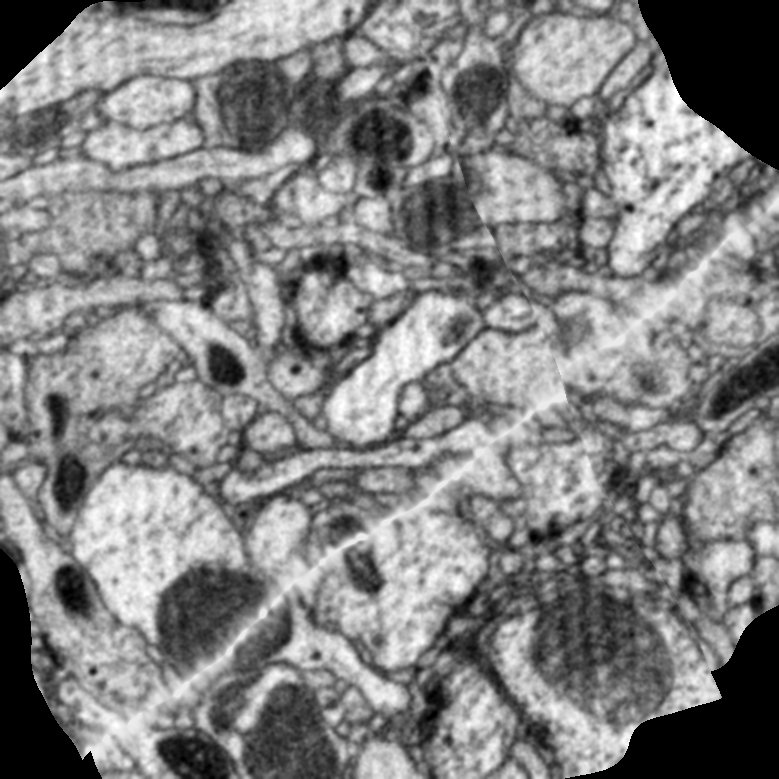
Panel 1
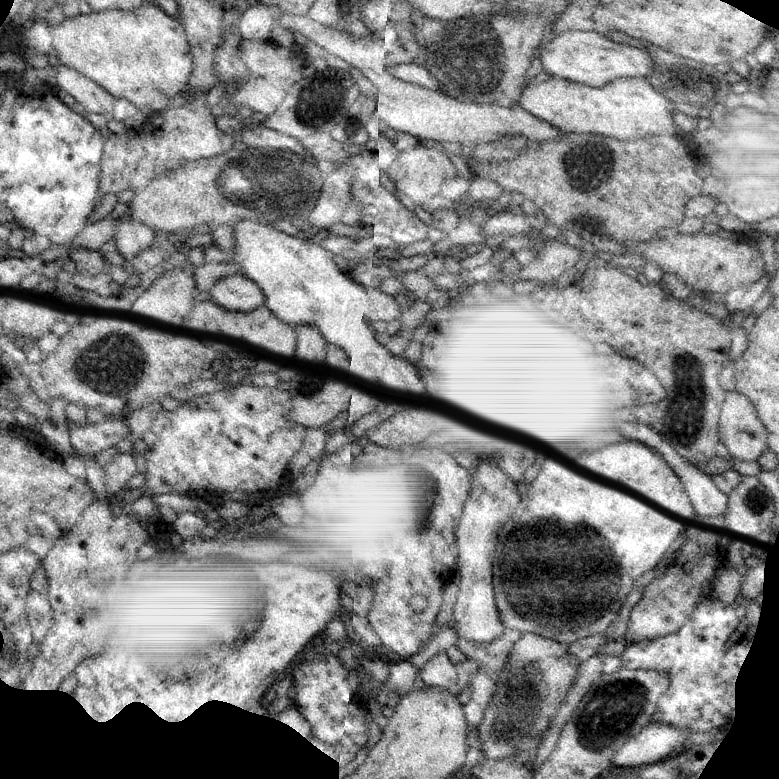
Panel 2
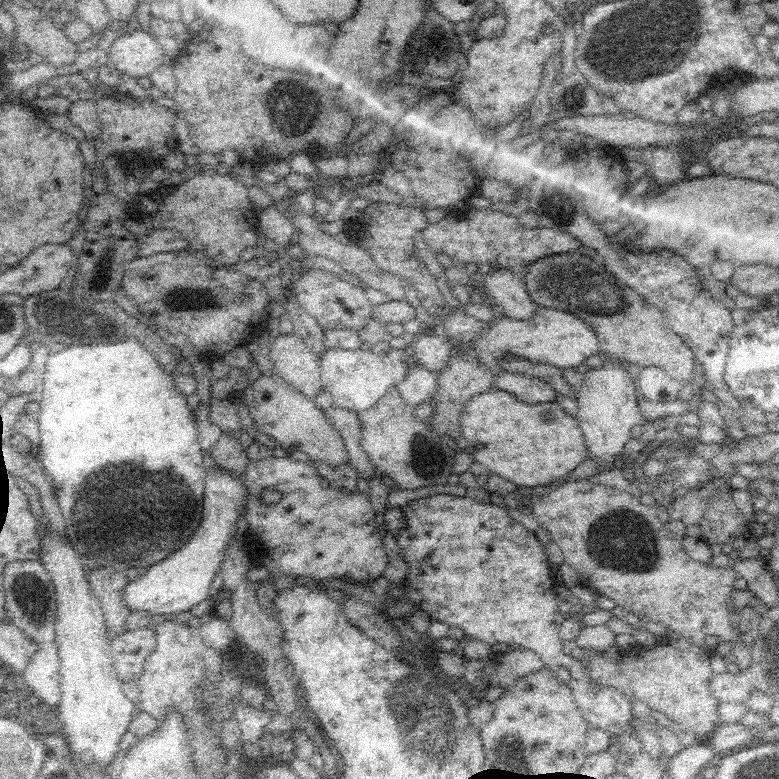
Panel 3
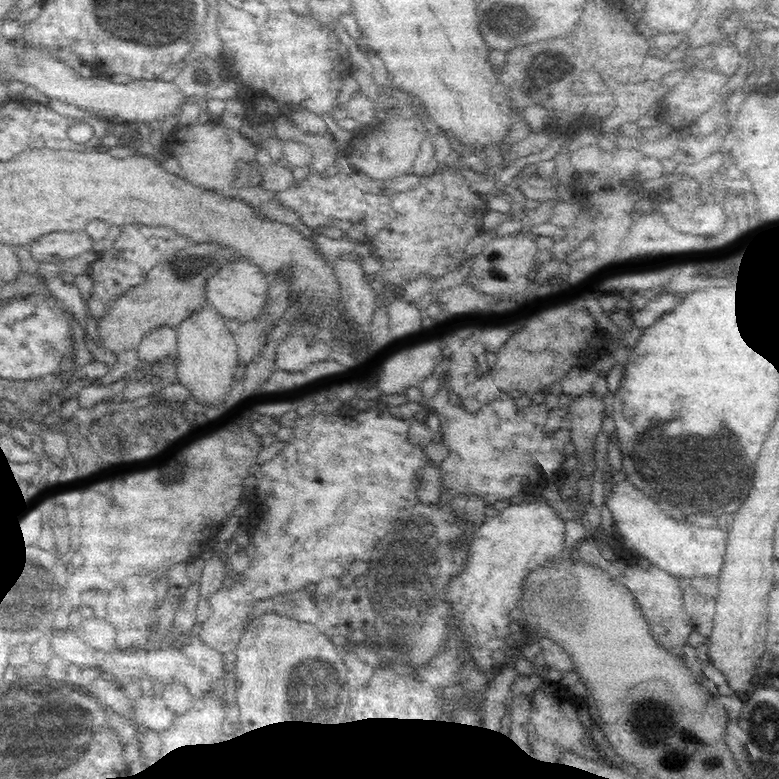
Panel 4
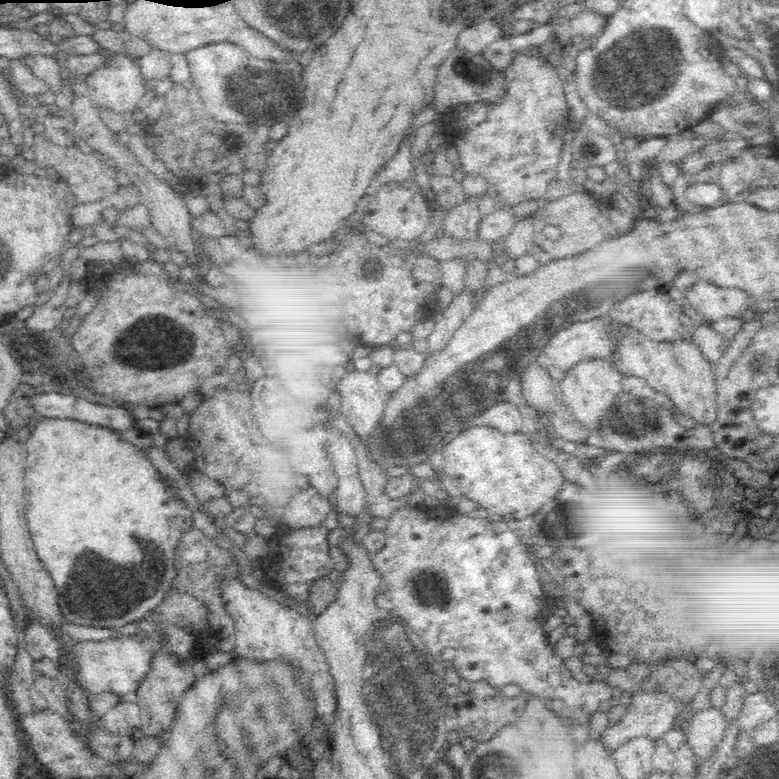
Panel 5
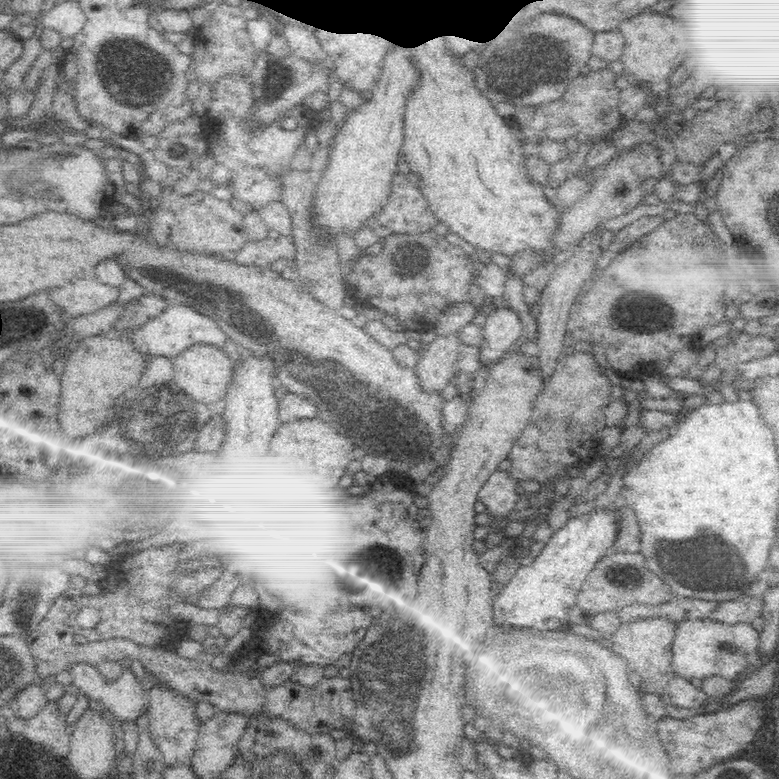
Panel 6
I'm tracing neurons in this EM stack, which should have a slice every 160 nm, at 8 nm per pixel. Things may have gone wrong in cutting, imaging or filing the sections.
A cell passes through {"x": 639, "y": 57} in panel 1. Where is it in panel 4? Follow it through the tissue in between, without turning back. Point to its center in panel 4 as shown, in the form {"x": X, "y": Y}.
{"x": 57, "y": 248}

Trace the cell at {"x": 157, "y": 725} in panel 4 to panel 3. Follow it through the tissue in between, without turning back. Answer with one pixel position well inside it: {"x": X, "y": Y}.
{"x": 683, "y": 768}

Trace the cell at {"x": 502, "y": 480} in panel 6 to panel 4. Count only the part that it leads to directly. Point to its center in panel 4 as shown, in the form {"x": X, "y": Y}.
{"x": 474, "y": 390}

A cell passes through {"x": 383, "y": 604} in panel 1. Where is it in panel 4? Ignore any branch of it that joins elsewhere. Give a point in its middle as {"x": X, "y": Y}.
{"x": 504, "y": 449}

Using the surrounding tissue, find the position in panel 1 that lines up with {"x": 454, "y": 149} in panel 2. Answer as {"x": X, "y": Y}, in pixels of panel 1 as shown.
{"x": 269, "y": 177}

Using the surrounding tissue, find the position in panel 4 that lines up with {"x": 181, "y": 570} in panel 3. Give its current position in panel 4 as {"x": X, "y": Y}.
{"x": 640, "y": 518}

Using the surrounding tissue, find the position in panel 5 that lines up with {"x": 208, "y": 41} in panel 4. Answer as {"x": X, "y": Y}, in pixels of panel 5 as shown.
{"x": 568, "y": 112}

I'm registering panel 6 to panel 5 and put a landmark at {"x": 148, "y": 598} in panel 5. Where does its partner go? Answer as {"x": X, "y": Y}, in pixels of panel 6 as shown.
{"x": 653, "y": 572}

